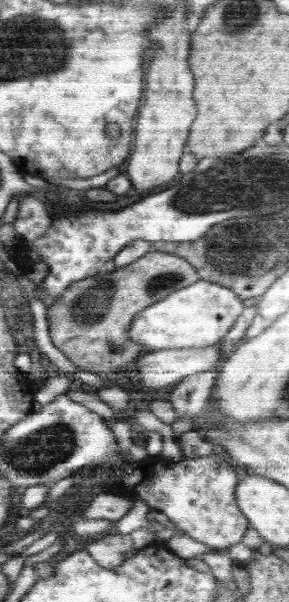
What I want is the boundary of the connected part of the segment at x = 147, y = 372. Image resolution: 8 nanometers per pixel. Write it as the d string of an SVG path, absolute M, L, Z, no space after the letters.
M188 347L150 350L137 359L138 379L144 387L159 389L187 375L211 370L223 356L221 347Z

